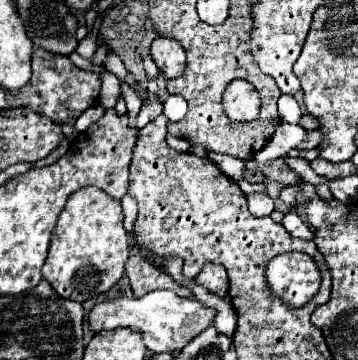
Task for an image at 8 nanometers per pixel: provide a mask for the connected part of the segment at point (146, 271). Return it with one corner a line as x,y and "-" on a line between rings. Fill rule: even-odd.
131,254
125,264
125,274
129,276
133,294
139,298
139,292
151,292
151,290
173,290
177,296
193,298
191,290
179,282
175,282
171,276
167,276
161,268
151,266
149,262
143,262
139,254

